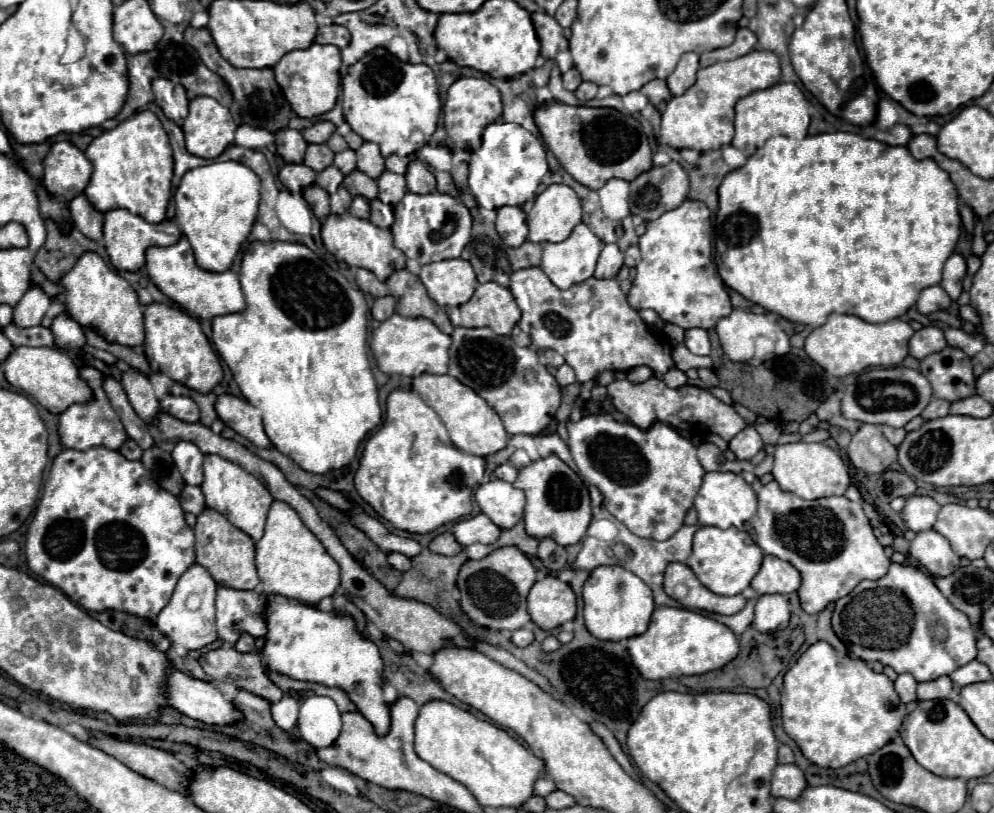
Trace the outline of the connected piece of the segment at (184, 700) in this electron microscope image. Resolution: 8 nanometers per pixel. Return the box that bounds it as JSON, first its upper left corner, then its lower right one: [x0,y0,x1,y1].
[168,671,244,725]

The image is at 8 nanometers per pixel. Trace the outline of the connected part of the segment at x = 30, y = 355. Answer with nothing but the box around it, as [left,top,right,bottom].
[2,347,92,415]

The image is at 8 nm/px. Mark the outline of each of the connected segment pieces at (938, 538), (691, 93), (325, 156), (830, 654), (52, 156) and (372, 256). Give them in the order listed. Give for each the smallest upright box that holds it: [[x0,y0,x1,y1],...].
[[910,529,960,577],[660,51,780,153],[304,145,334,171],[782,641,906,767],[44,141,92,201],[322,213,406,279]]

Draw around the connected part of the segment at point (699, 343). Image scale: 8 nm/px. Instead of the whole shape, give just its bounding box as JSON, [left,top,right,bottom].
[684,329,710,355]

